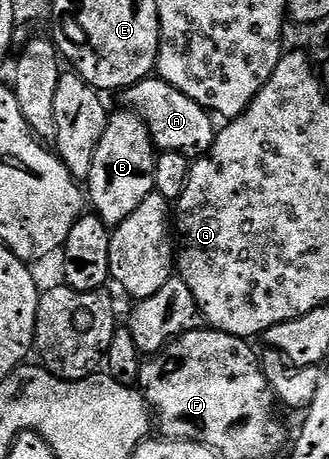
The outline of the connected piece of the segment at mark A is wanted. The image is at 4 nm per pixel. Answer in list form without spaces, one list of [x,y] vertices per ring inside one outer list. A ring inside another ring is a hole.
[[[158,75],[146,77],[144,81],[122,90],[121,97],[127,104],[124,106],[137,114],[149,127],[156,150],[165,153],[177,151],[192,159],[211,152],[217,132],[216,118],[197,103],[193,103],[189,95],[181,95],[177,87],[162,81]]]

